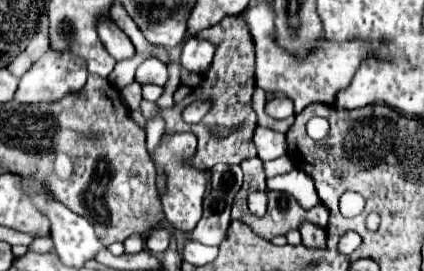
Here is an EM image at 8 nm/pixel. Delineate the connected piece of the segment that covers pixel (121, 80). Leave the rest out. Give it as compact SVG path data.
M135 56L131 62L119 62L117 66L115 66L115 70L109 74L109 82L117 88L119 86L119 90L123 88L123 86L127 86L131 80L133 80L133 74L135 74L135 68L141 64L145 60L145 56Z

